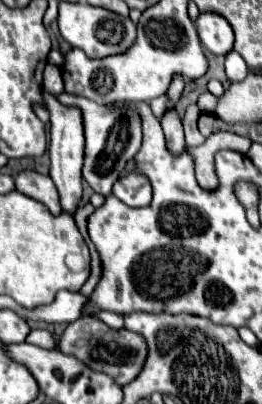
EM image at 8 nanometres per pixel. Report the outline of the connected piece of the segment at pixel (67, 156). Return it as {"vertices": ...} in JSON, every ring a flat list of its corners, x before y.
{"vertices":[[42,88,42,96,49,113,51,113,51,141,49,141,49,155,51,155,51,179,59,191,61,199,61,211,75,215,77,205,81,201,81,165,83,165,83,147,85,147,85,137,83,137,83,117,81,109,77,107,65,107]]}

